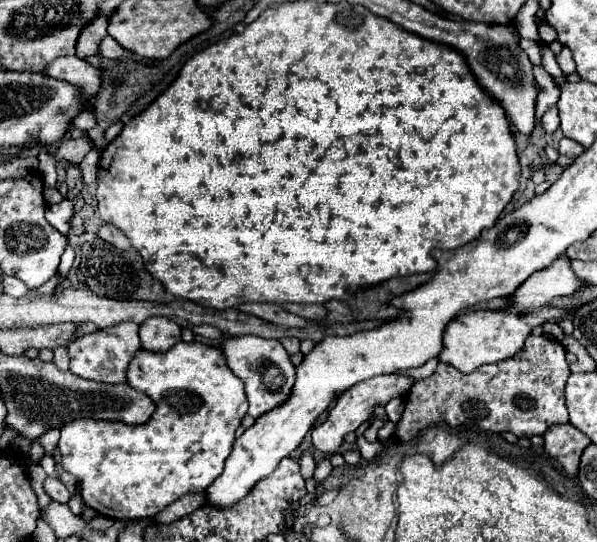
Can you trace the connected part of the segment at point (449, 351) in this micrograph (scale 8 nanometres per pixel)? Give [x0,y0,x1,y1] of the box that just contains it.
[437,259,581,373]

